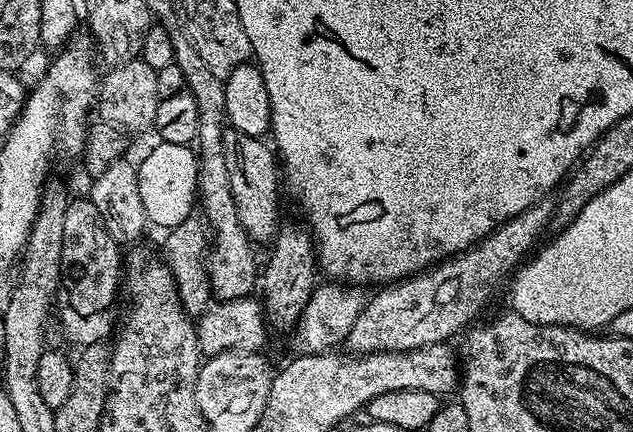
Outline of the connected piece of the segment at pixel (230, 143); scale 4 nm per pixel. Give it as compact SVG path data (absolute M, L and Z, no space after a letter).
M230 127L223 130L221 142L224 148L225 166L229 175L229 188L233 195L233 201L236 204L237 217L240 220L241 227L244 228L244 231L246 231L252 242L270 242L281 225L281 222L279 222L279 181L281 185L281 165L277 160L276 150L268 142L267 146L265 143L266 140L263 137L245 135L245 131L237 131Z

